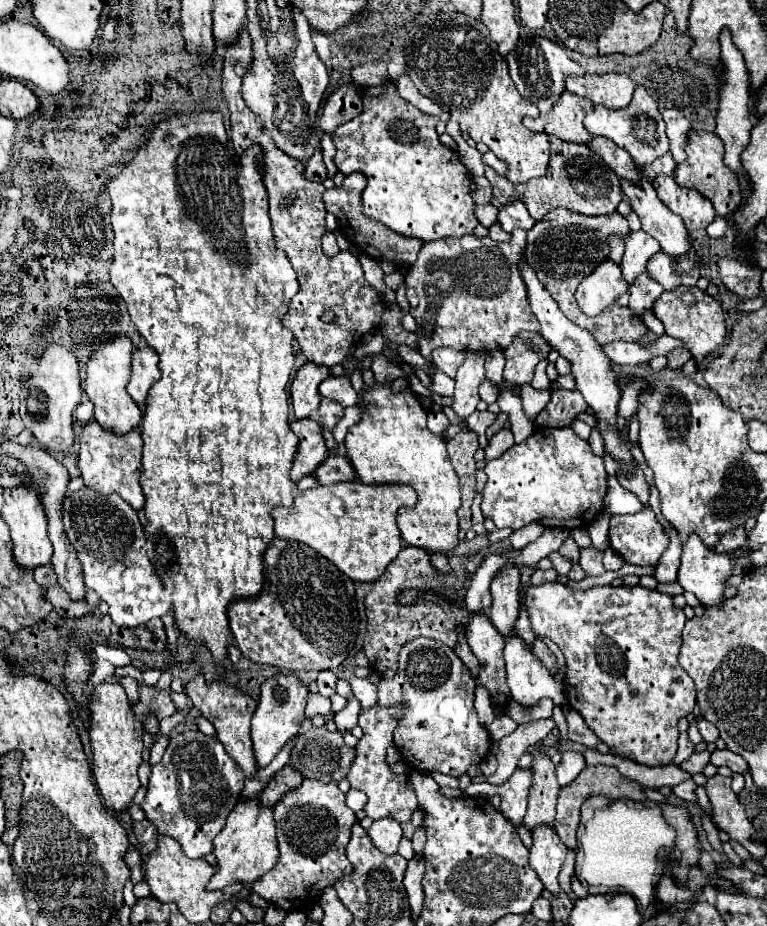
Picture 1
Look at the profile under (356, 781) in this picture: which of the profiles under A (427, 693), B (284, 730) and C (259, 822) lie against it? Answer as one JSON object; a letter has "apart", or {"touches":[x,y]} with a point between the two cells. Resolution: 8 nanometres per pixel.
{"A":{"touches":[398,718]},"B":"apart","C":"apart"}

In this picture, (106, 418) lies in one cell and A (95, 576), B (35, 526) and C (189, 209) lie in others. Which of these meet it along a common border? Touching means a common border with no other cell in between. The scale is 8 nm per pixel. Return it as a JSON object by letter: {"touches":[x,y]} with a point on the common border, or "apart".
{"A":"apart","B":"apart","C":{"touches":[141,419]}}

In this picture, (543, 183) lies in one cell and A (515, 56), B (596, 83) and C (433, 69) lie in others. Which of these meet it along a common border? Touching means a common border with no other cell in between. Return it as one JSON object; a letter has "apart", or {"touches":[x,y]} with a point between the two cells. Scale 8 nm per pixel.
{"A":"apart","B":"apart","C":{"touches":[535,177]}}

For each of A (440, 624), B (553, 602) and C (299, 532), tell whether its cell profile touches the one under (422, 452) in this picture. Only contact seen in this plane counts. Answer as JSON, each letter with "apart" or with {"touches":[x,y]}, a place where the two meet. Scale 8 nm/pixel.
{"A":{"touches":[418,547]},"B":"apart","C":{"touches":[401,507]}}

